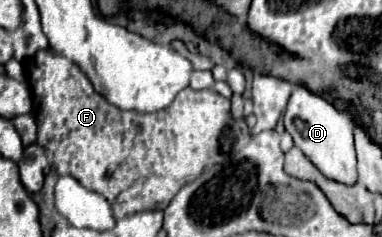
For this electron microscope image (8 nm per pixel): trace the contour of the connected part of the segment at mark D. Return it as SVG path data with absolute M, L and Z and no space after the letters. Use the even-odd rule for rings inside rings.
M295 86L291 100L287 104L287 110L285 110L285 130L291 134L295 146L303 150L307 158L311 158L313 166L325 178L339 180L345 184L357 182L351 126L353 126L351 116L345 108L337 108L333 102L309 90L307 86Z

